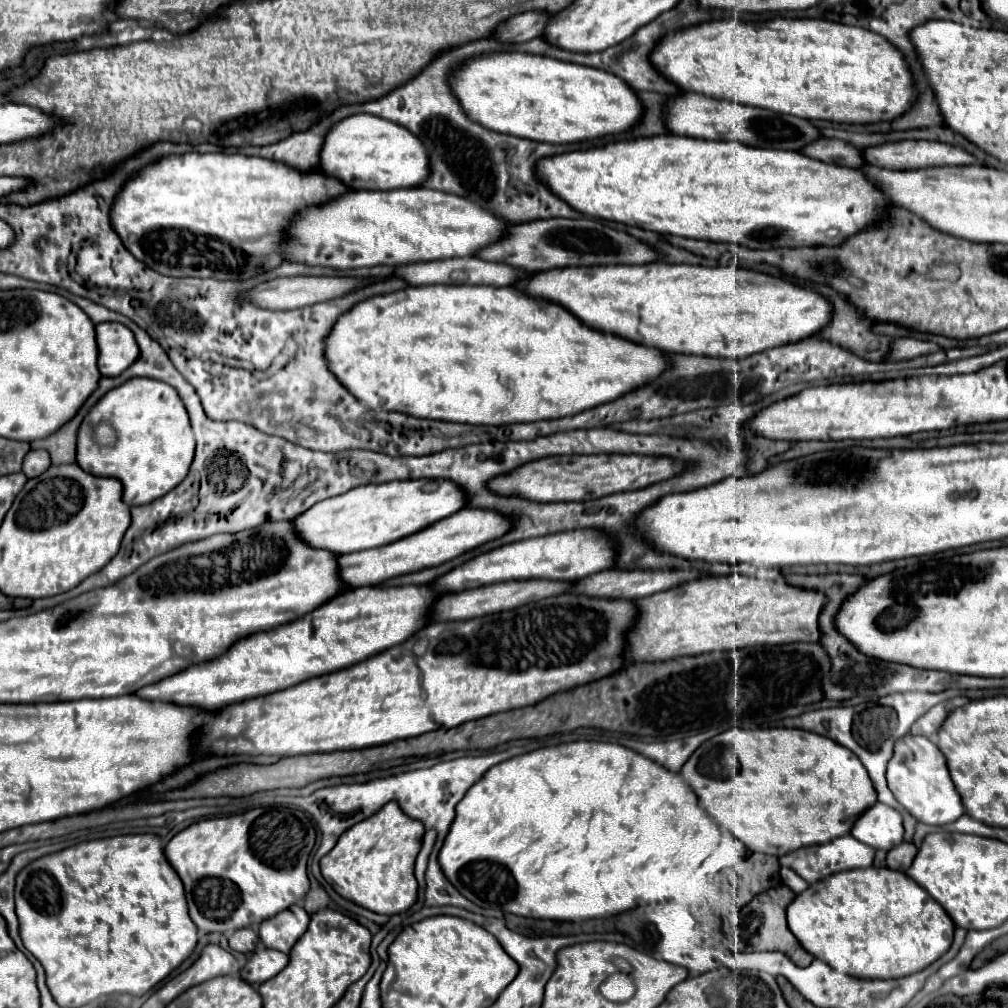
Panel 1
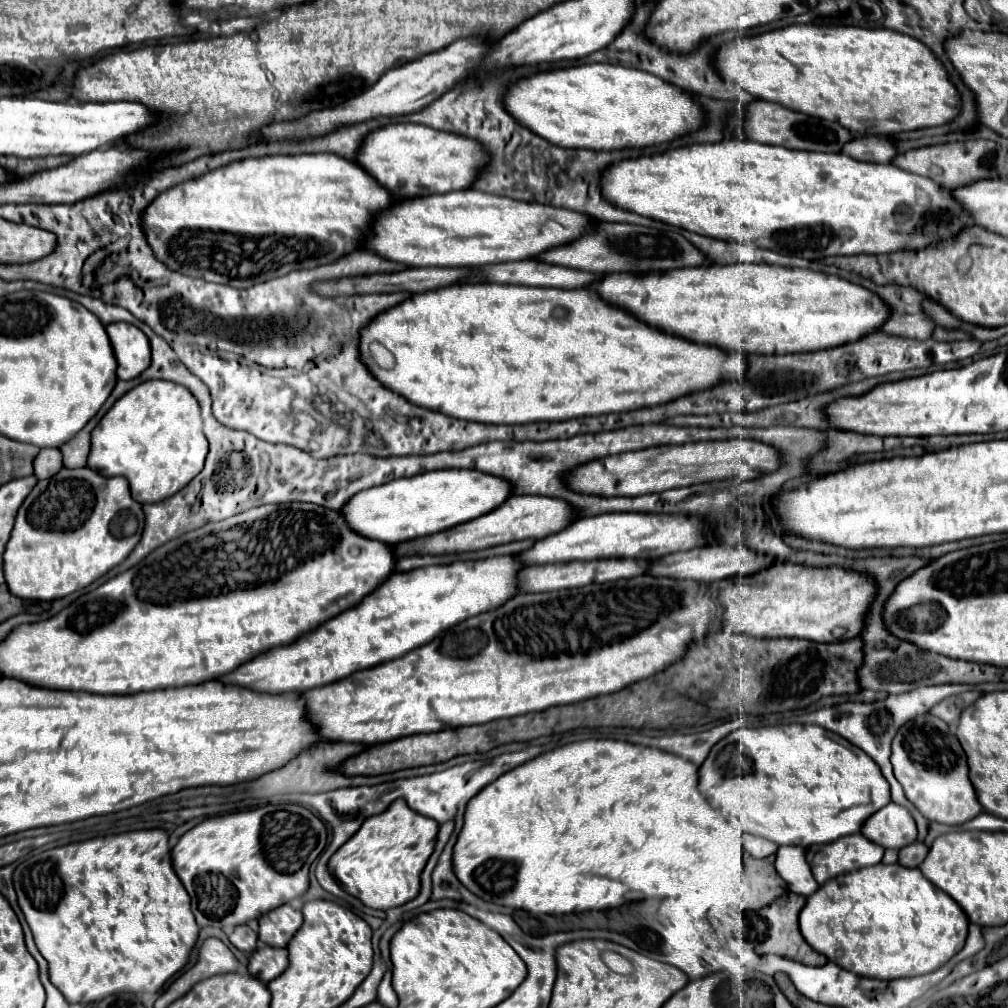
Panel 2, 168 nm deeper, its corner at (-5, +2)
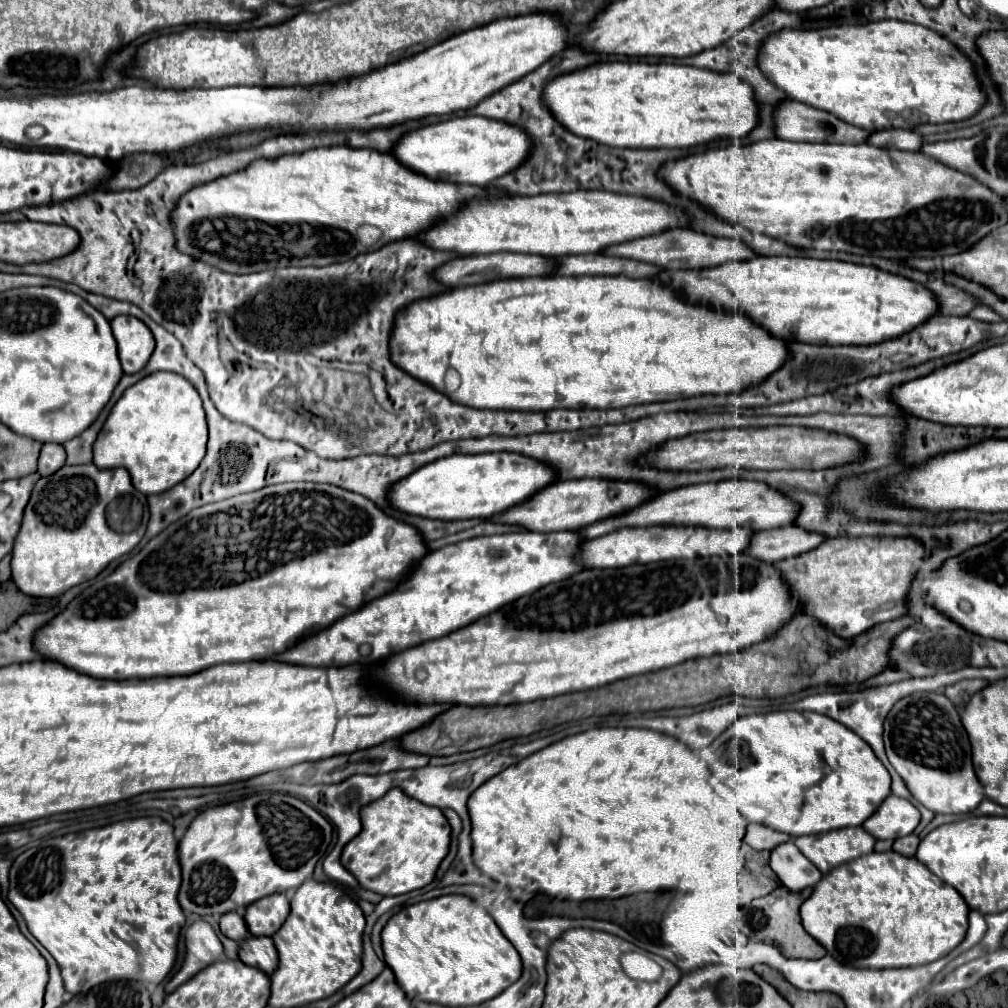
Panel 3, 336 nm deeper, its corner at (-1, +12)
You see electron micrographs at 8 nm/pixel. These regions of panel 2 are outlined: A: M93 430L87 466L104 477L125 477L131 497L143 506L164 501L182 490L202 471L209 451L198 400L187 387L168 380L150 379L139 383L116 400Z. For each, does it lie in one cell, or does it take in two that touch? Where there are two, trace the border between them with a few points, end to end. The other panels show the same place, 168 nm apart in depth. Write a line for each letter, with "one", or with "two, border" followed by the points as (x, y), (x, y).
A: one

